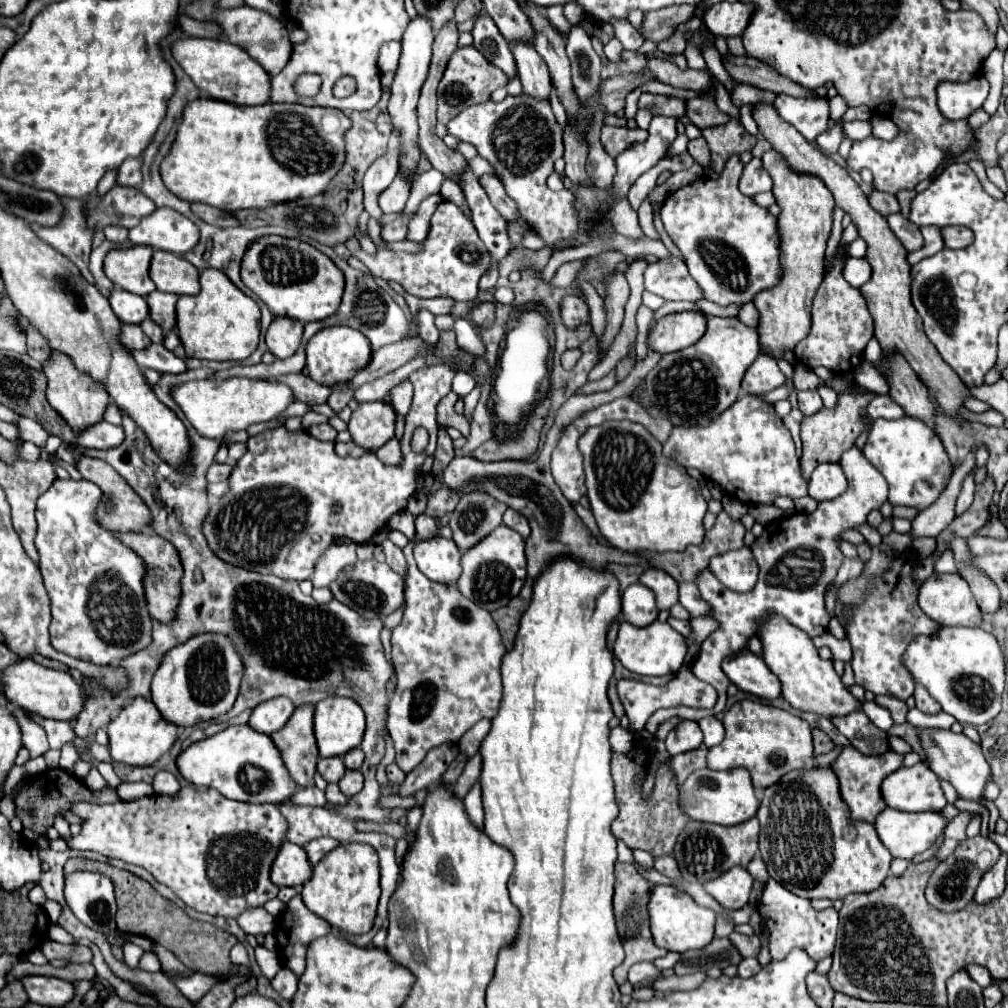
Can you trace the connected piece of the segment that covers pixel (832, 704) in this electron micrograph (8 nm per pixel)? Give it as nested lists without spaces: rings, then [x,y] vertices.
[[[769,616],[759,632],[763,642],[763,660],[771,666],[771,670],[781,680],[783,698],[797,710],[813,712],[825,718],[847,716],[851,712],[861,710],[861,702],[849,694],[843,686],[841,676],[835,672],[831,660],[823,660],[817,654],[817,648],[809,640],[809,636],[795,626],[787,624],[781,616]]]

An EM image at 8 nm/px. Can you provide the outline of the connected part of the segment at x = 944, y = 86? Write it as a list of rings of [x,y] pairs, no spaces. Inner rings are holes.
[[[973,76],[969,82],[939,82],[937,104],[945,118],[965,120],[979,110],[989,94],[985,76]]]

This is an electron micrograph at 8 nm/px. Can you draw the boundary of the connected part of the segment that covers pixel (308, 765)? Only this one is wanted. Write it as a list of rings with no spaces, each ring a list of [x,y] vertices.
[[[299,706],[289,722],[271,736],[281,752],[283,764],[297,786],[313,786],[317,766],[317,744],[313,736],[313,706]]]

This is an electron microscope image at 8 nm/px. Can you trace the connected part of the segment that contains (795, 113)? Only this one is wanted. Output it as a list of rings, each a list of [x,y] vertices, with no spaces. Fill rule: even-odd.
[[[777,94],[773,102],[775,110],[783,120],[795,126],[807,140],[815,140],[821,130],[827,130],[829,104],[825,98],[793,98],[787,94]]]

